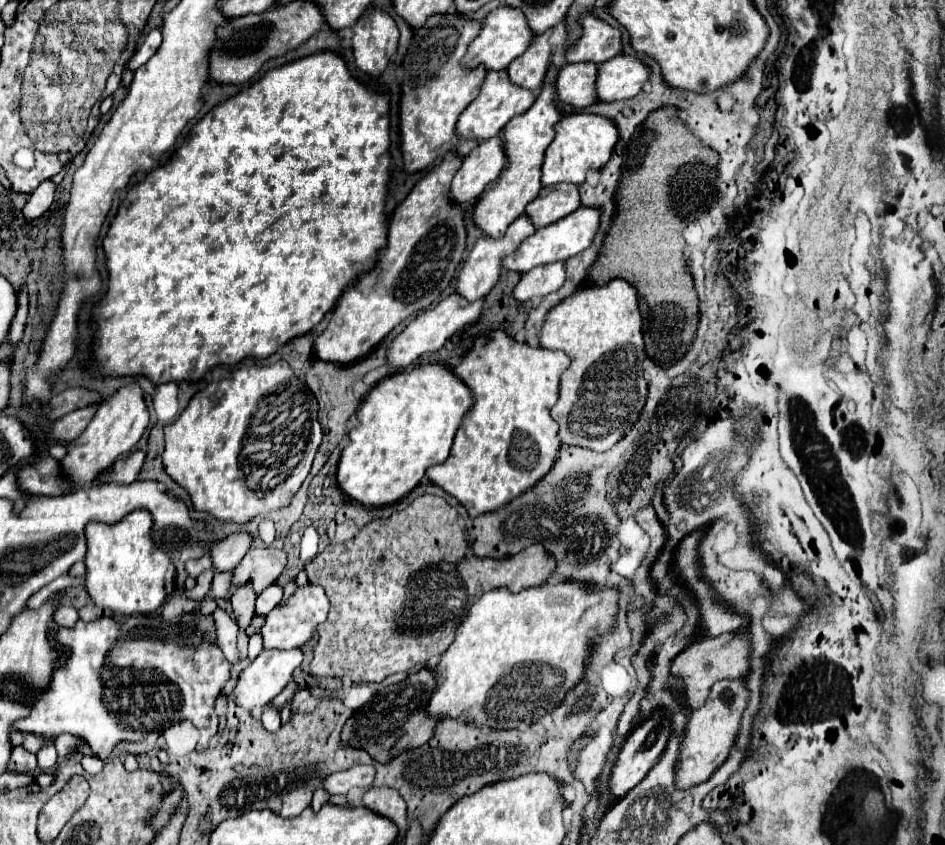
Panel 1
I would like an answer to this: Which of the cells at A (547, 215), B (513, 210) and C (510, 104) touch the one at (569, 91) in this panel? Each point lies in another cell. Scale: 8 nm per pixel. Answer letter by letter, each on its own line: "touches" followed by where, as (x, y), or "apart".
A: apart
B: touches (555, 86)
C: apart

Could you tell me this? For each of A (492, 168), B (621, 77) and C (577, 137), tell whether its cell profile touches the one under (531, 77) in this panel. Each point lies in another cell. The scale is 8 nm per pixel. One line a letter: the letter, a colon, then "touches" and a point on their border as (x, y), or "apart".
A: apart
B: apart
C: apart

